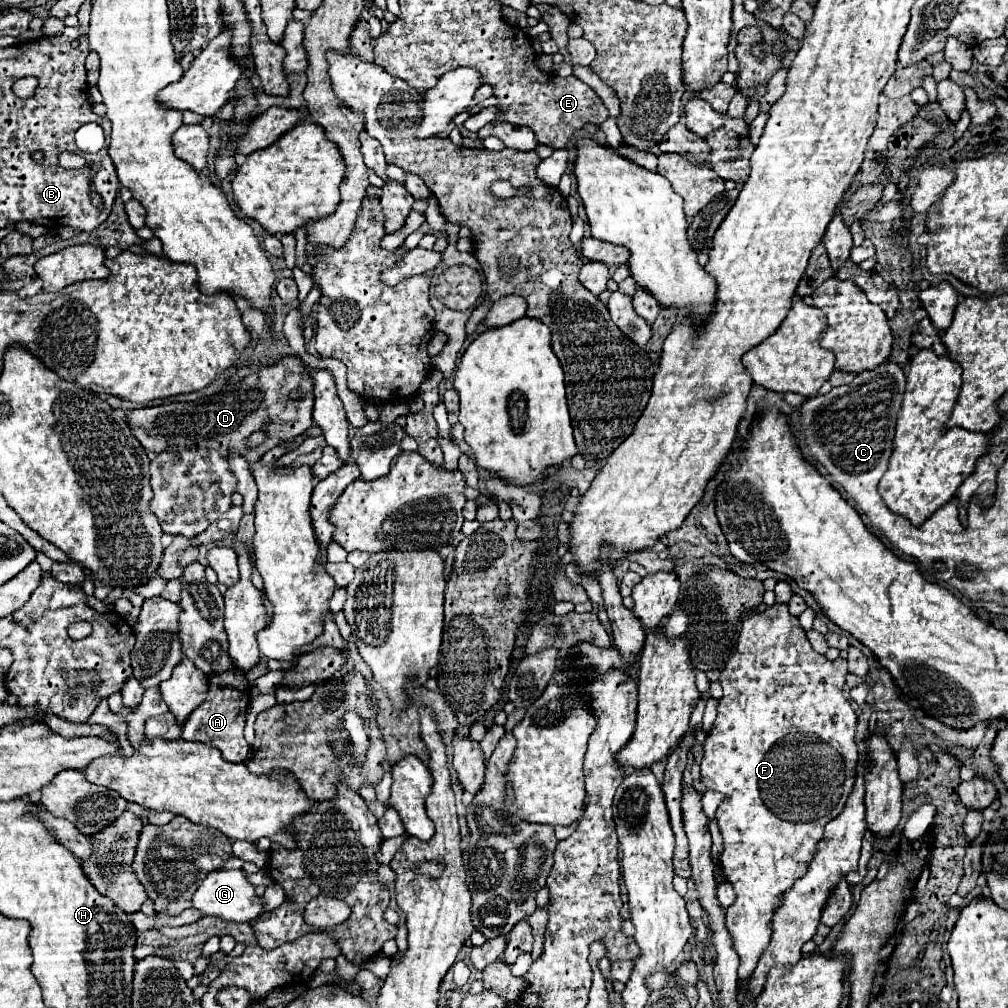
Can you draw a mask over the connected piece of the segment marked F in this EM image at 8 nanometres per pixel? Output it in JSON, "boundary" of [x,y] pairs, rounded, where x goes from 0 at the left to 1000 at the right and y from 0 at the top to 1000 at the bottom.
{"boundary":[[[769,599],[765,603],[761,603],[755,609],[745,607],[739,615],[737,615],[737,623],[733,629],[733,639],[731,639],[731,649],[727,649],[727,653],[723,655],[723,659],[719,661],[719,665],[715,667],[715,681],[717,681],[717,692],[713,694],[713,702],[711,702],[711,714],[705,722],[705,726],[701,728],[699,736],[697,736],[697,744],[699,750],[695,754],[695,774],[703,784],[711,784],[717,788],[717,796],[711,802],[711,815],[717,827],[717,847],[715,847],[715,861],[717,867],[721,871],[721,875],[729,881],[731,885],[731,893],[727,899],[721,901],[719,907],[719,917],[721,923],[725,927],[727,933],[727,940],[733,946],[733,972],[745,970],[745,964],[751,958],[751,952],[755,950],[757,942],[763,938],[765,935],[765,927],[767,927],[767,907],[775,897],[777,887],[789,877],[791,871],[797,871],[797,865],[801,865],[801,859],[811,843],[811,835],[816,831],[816,823],[818,817],[824,812],[830,812],[830,808],[836,804],[840,790],[844,788],[844,782],[848,778],[848,760],[852,754],[852,744],[848,738],[848,726],[850,726],[850,708],[846,704],[846,700],[842,698],[840,692],[836,692],[836,681],[838,681],[838,671],[840,671],[840,657],[830,653],[828,657],[822,657],[818,651],[811,649],[805,639],[801,637],[799,625],[793,621],[793,615],[789,611],[783,609],[781,599]]]}

